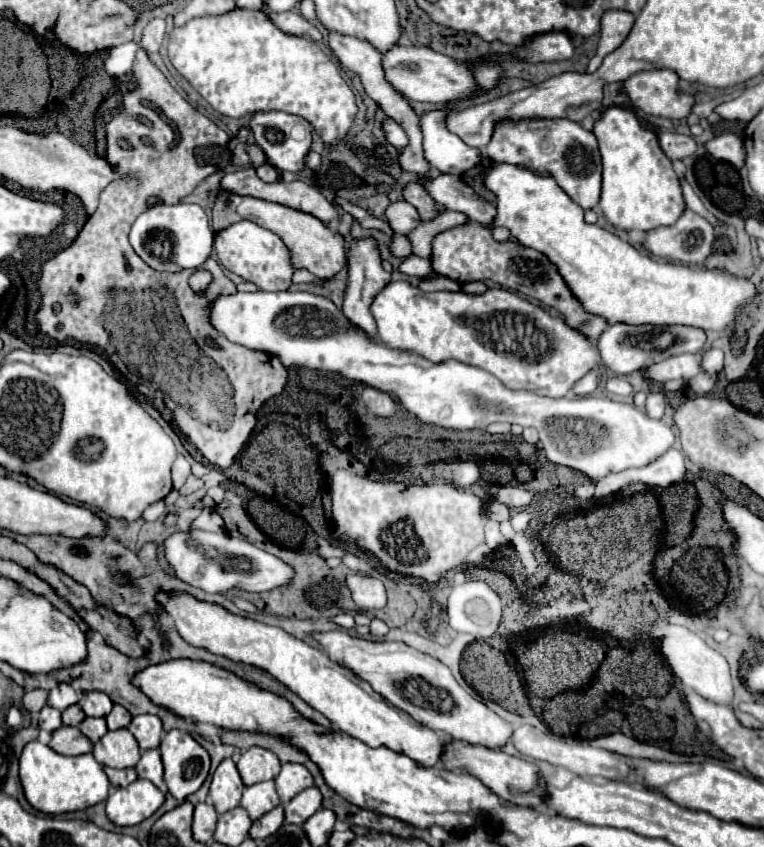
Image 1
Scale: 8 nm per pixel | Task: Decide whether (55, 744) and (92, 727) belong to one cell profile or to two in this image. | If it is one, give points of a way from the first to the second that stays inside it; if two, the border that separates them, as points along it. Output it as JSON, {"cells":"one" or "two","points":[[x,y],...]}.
{"cells":"two","points":[[78,727],[80,729],[80,732],[82,732],[84,736],[87,736],[93,745]]}

